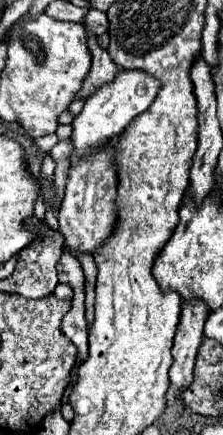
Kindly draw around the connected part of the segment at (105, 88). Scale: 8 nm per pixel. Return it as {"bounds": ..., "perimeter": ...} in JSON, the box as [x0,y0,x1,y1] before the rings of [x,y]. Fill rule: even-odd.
{"bounds":[71,69,161,163],"perimeter":[[[121,69],[119,75],[115,75],[115,79],[111,83],[101,85],[85,101],[83,111],[73,121],[73,135],[71,135],[71,139],[73,139],[75,151],[71,155],[71,163],[81,159],[85,153],[93,151],[97,145],[105,143],[113,135],[121,133],[127,127],[127,123],[131,123],[133,117],[143,113],[153,103],[153,99],[157,97],[157,91],[161,89],[159,85],[161,83],[153,75],[149,75],[145,71],[127,71],[127,69]]]}

